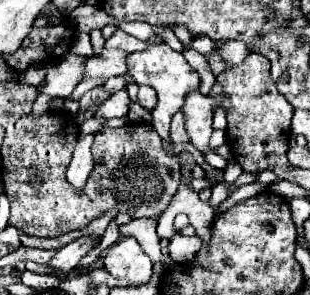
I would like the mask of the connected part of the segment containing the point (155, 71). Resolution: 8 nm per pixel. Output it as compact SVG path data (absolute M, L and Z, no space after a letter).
M159 43L159 45L149 45L145 51L129 53L127 55L127 73L137 83L145 83L157 91L159 105L155 105L155 109L151 111L151 125L161 135L165 151L173 153L171 147L167 147L167 143L165 143L169 139L169 123L171 123L171 117L183 107L183 99L185 99L187 91L197 89L197 71L187 63L183 53L173 51L167 43Z

